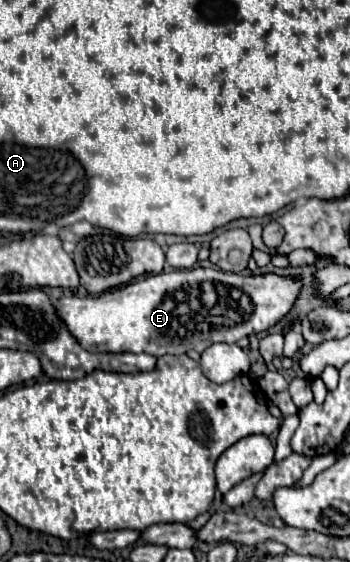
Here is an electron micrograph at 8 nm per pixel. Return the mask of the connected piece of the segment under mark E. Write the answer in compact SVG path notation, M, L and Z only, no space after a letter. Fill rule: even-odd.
M194 267L148 275L102 295L60 297L54 307L70 335L90 353L130 351L162 357L190 349L202 353L212 343L236 343L252 333L262 333L292 311L300 289L298 277L240 275Z

